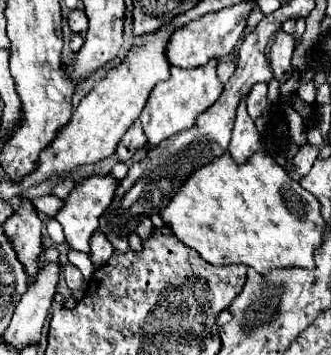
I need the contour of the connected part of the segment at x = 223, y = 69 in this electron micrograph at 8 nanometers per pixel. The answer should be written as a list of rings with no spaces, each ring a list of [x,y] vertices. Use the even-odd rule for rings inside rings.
[[[222,60],[222,62],[218,64],[218,80],[220,80],[222,84],[226,84],[226,82],[230,80],[230,76],[234,74],[234,68],[236,68],[234,62],[226,62],[226,60]]]

